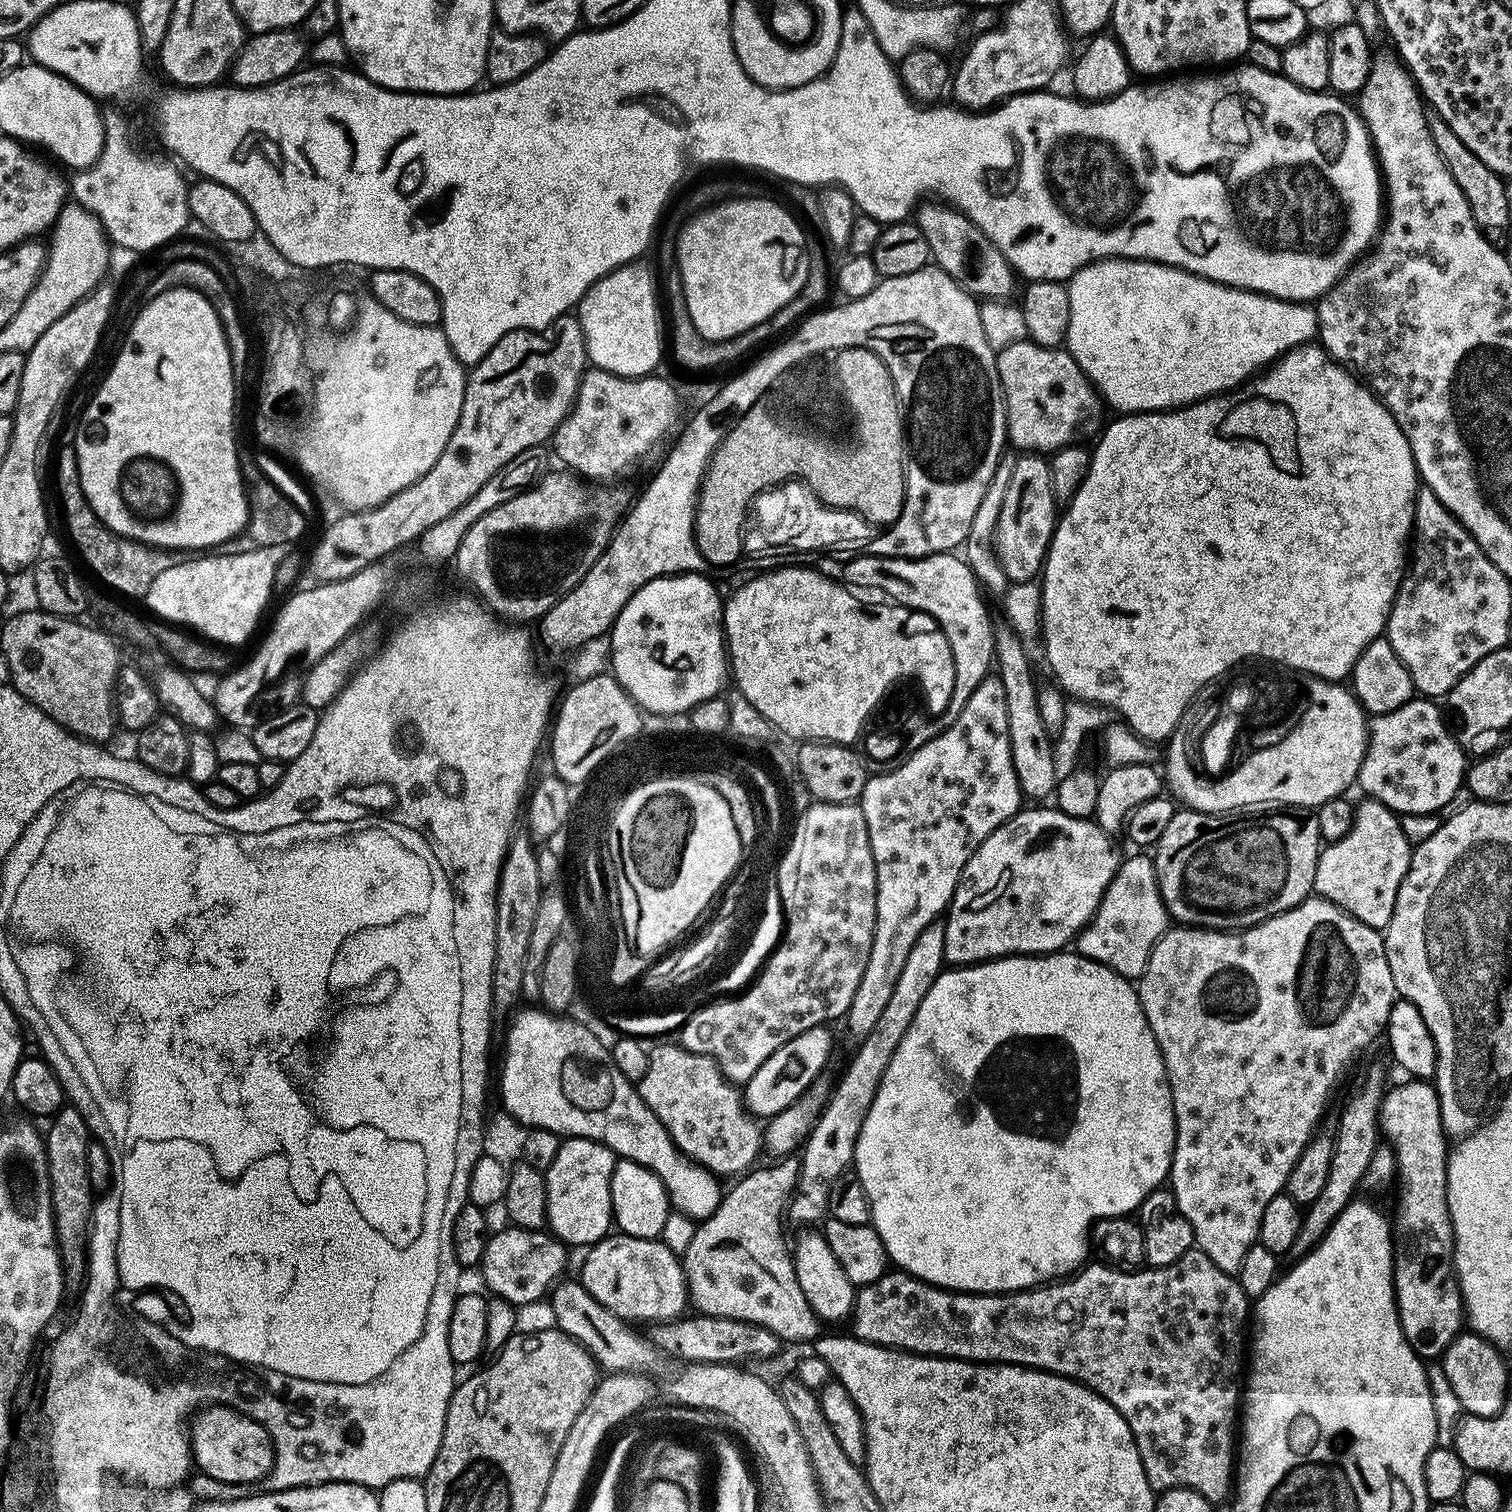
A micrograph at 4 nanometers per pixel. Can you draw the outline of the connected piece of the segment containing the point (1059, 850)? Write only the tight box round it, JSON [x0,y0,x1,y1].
[944,806,1122,966]

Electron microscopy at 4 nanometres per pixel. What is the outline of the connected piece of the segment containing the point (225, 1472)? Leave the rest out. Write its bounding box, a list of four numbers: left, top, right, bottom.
[190,1406,276,1484]

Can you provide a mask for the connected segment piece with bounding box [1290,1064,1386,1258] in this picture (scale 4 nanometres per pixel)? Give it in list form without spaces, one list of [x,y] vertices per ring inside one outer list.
[[[1372,1064],[1364,1076],[1364,1085],[1360,1093],[1345,1106],[1340,1114],[1340,1126],[1334,1131],[1332,1145],[1332,1161],[1330,1162],[1330,1178],[1326,1178],[1326,1186],[1312,1204],[1307,1205],[1300,1221],[1300,1233],[1294,1238],[1290,1252],[1293,1257],[1305,1256],[1330,1230],[1330,1226],[1342,1214],[1342,1210],[1351,1204],[1363,1182],[1363,1176],[1370,1166],[1370,1158],[1374,1155],[1376,1144],[1382,1140],[1380,1130],[1380,1104],[1384,1100],[1386,1083],[1384,1084],[1384,1068],[1380,1064]]]

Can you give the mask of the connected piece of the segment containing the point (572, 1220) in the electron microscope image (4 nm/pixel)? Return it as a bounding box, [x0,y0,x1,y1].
[543,1136,617,1246]

